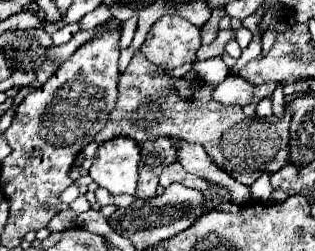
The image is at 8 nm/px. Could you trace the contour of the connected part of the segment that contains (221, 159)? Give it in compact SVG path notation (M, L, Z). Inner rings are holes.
M135 51L127 71L119 79L113 117L109 117L109 125L95 135L97 143L109 141L117 135L131 137L137 143L159 135L175 135L183 141L205 147L217 167L243 185L251 185L265 171L275 173L289 161L289 113L285 113L283 119L247 117L241 107L221 105L211 99L215 83L205 83L203 79L185 81L183 77L165 77L159 71L161 69L155 69L141 51Z

